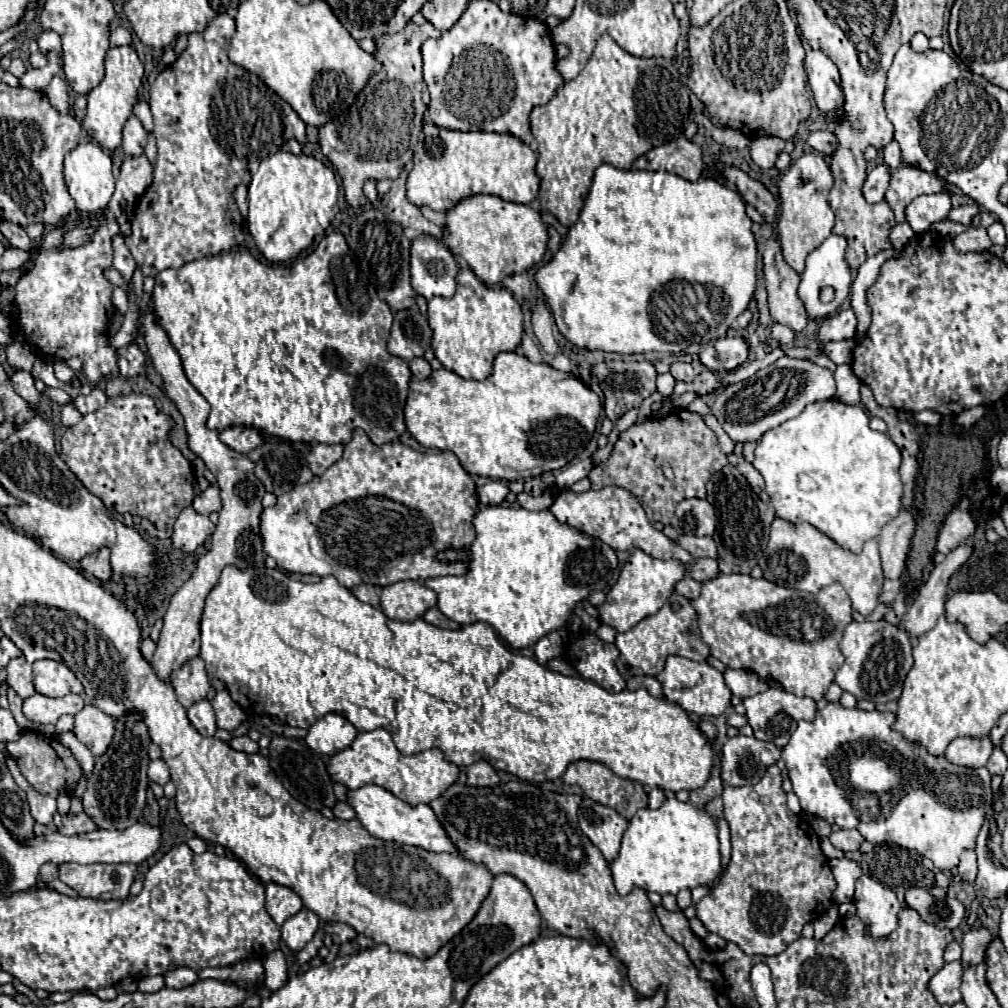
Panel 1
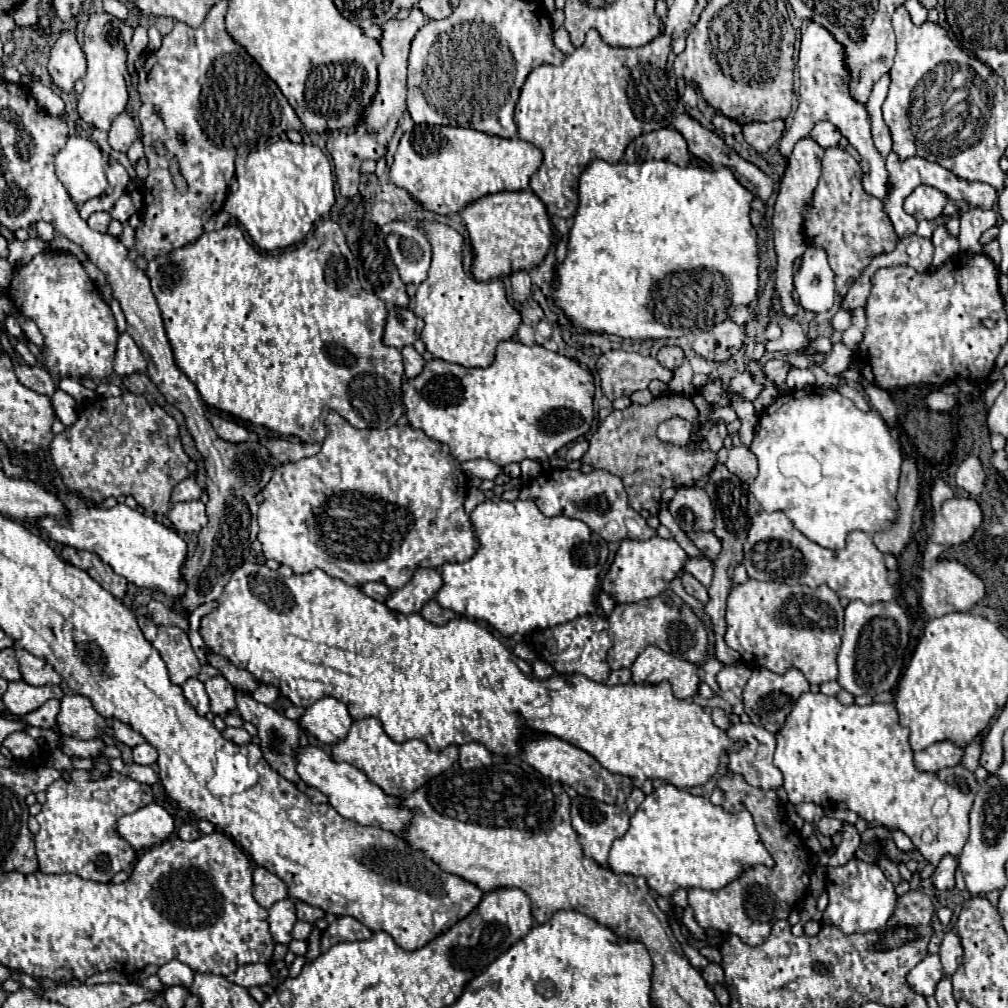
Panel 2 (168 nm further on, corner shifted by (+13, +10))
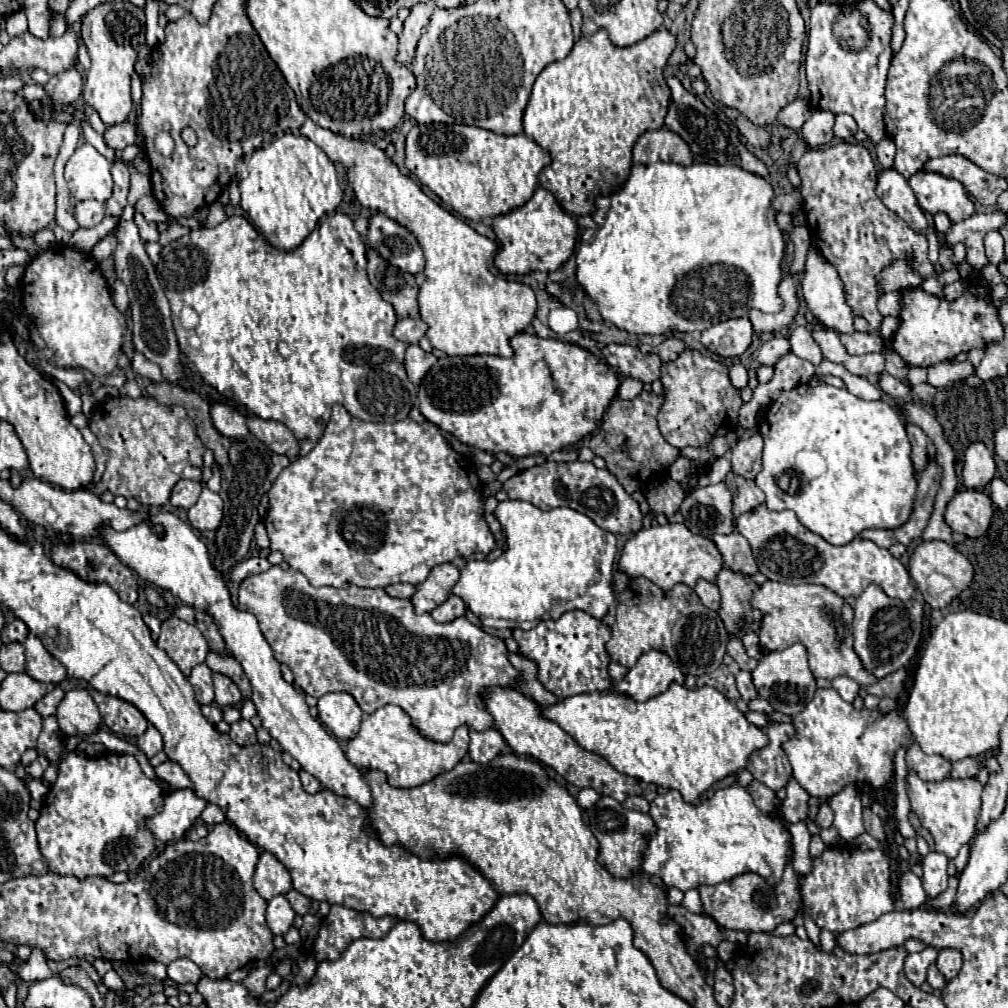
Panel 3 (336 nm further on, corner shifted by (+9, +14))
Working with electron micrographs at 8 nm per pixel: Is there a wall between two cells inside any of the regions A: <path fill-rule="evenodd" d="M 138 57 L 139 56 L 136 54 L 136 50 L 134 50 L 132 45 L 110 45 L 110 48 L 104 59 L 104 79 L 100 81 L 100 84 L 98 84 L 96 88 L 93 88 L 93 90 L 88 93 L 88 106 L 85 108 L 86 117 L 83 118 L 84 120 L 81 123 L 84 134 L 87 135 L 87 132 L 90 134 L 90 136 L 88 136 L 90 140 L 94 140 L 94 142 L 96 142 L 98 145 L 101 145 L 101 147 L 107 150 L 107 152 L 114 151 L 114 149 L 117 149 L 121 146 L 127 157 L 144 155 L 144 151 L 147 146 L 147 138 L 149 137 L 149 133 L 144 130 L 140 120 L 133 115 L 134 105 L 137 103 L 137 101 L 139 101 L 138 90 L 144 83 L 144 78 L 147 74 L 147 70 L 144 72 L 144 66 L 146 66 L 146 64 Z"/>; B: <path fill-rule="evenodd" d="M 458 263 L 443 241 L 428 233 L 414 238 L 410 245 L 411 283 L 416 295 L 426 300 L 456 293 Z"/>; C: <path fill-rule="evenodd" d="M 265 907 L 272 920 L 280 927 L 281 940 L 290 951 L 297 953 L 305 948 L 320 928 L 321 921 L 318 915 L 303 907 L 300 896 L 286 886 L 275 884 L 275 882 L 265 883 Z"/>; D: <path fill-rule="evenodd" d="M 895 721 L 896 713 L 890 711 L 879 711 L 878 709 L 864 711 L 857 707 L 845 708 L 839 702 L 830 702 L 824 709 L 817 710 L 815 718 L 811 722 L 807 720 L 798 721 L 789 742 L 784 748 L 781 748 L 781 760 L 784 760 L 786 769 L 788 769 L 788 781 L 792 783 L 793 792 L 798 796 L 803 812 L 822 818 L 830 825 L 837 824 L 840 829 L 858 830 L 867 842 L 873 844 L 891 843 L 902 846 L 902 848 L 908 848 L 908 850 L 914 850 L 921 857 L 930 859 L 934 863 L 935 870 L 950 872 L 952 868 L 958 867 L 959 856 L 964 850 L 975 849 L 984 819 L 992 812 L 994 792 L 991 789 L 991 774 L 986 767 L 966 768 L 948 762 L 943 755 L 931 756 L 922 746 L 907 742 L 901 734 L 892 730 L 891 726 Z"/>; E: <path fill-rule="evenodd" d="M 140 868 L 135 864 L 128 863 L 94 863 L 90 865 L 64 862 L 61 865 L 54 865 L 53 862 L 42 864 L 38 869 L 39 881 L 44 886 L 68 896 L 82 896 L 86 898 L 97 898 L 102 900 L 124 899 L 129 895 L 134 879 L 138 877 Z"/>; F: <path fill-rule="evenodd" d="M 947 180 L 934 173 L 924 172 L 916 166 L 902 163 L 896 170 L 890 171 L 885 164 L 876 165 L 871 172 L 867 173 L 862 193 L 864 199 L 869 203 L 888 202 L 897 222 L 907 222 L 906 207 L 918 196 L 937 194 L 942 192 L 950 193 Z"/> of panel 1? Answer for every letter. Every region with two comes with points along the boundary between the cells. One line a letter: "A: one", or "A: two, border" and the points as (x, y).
A: two, border (133, 115), (122, 126), (121, 145)
B: one
C: two, border (303, 907), (294, 913), (280, 928)
D: one
E: two, border (59, 865), (58, 877), (78, 895)
F: two, border (891, 171), (889, 186), (884, 193), (885, 200)

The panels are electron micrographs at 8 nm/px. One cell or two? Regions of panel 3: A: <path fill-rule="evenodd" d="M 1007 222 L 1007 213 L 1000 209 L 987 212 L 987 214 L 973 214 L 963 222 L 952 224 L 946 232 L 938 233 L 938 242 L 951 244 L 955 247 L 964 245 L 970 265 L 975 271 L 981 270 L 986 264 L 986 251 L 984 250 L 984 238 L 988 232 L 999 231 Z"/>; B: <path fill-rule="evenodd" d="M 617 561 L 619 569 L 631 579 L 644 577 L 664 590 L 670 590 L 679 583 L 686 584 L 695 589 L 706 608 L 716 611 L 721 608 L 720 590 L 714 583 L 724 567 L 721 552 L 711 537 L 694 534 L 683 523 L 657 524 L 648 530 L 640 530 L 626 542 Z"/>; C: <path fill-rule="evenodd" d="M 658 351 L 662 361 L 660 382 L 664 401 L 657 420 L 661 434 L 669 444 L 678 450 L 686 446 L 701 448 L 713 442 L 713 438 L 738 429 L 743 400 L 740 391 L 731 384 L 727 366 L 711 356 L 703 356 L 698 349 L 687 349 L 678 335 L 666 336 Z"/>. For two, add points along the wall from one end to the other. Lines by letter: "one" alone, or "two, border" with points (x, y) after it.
A: one
B: two, border (713, 583), (701, 578), (694, 587)
C: two, border (686, 349), (675, 359), (662, 363)

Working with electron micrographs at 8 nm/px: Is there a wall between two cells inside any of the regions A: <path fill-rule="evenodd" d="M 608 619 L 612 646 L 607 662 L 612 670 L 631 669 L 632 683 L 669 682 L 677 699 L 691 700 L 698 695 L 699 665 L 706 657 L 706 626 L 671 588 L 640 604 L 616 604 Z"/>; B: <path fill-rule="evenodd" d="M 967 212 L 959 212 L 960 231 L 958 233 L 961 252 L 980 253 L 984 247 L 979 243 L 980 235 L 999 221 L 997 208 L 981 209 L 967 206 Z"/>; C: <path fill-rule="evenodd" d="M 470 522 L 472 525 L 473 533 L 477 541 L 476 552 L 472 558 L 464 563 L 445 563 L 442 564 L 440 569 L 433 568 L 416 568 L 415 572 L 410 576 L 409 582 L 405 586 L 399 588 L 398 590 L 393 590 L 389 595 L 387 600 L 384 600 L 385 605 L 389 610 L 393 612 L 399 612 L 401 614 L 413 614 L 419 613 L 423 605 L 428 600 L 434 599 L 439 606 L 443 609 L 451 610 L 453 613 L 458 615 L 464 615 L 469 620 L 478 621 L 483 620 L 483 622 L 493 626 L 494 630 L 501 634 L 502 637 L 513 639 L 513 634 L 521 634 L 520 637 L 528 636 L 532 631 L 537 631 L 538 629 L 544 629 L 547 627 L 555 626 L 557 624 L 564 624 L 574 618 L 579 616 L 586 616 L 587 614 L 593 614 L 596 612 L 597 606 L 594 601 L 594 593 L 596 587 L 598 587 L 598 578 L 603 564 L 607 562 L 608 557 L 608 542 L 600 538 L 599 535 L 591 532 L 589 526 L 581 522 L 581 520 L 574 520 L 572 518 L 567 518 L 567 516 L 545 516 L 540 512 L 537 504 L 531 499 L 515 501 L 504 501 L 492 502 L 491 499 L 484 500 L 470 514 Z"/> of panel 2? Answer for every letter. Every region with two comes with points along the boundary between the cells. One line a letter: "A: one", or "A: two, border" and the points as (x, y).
A: two, border (698, 665), (650, 644), (630, 665), (631, 668)
B: one
C: two, border (439, 570), (442, 584), (434, 598)

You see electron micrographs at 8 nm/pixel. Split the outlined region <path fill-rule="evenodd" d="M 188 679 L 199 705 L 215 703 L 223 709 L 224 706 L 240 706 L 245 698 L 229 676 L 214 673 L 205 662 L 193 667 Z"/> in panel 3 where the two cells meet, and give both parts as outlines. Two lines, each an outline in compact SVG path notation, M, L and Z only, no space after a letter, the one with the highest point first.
M205 662L193 667L188 676L190 684L195 692L195 700L199 705L214 703L214 672Z
M214 673L214 703L220 706L240 706L242 699L245 698L237 684L225 676L225 674Z

